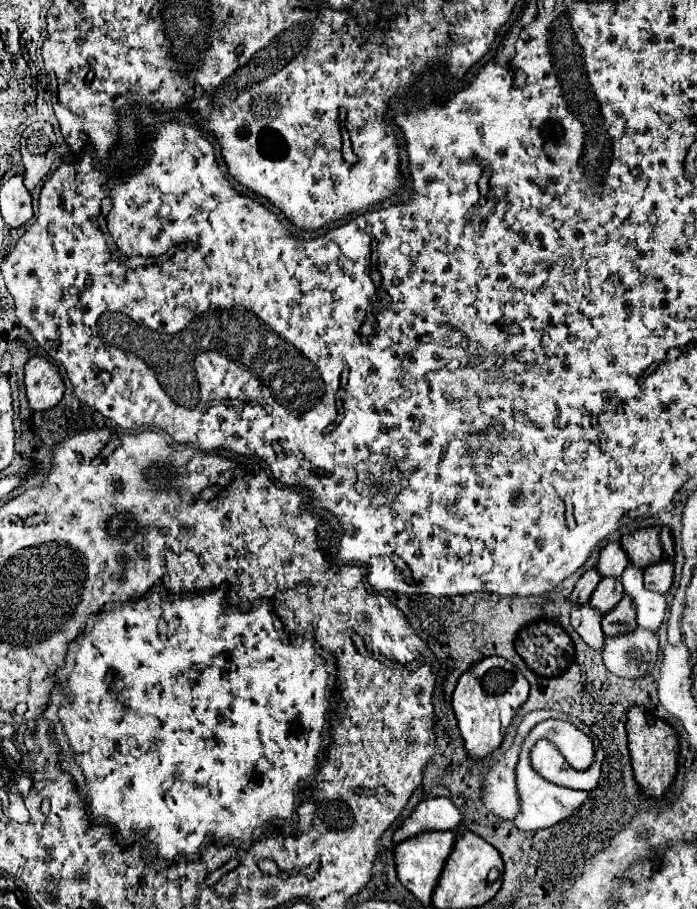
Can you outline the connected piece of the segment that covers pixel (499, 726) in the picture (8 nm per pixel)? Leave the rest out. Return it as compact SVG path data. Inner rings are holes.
M486 657L472 665L466 673L462 673L452 697L452 707L468 755L482 759L496 747L500 747L506 727L512 723L512 717L516 715L520 705L528 699L528 689L530 685L516 669L516 665L502 657Z

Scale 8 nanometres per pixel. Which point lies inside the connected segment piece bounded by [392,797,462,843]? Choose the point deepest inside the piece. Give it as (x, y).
(439, 814)

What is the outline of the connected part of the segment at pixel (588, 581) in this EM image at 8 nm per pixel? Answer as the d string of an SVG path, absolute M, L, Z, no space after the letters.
M592 567L592 569L588 569L582 577L580 577L580 581L576 583L576 587L574 587L574 591L572 591L572 603L574 605L578 605L578 603L586 603L586 601L590 601L590 595L592 595L592 591L596 589L596 585L600 583L600 573L596 573L596 567Z

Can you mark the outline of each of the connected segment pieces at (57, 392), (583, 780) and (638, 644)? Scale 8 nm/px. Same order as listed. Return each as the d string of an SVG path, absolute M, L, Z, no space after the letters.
M32 357L26 363L26 395L34 411L44 411L60 403L64 395L64 383L54 363L44 357Z
M594 739L592 743L594 743L594 763L586 771L572 769L566 763L566 759L562 757L562 753L554 745L550 745L548 741L538 741L532 747L530 763L532 763L534 771L550 783L556 783L556 785L568 787L568 789L592 791L598 785L600 767L604 761L604 749L602 749L600 741Z
M636 627L632 633L606 637L602 649L608 671L618 677L636 679L652 671L658 657L658 637L648 629Z

